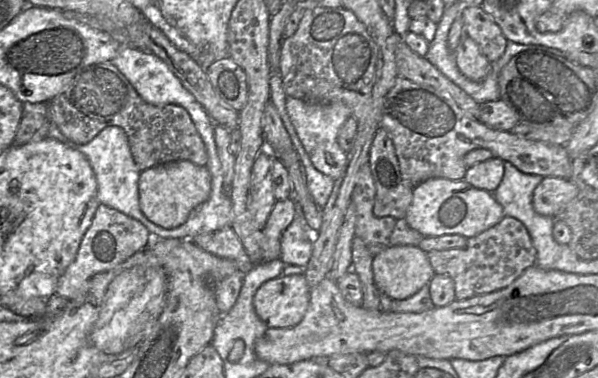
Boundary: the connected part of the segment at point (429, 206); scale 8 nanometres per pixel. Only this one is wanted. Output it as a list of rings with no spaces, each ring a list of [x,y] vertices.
[[[436,177],[414,187],[405,218],[412,228],[424,236],[460,234],[470,238],[496,225],[504,216],[503,207],[493,193],[474,187],[464,179]]]

